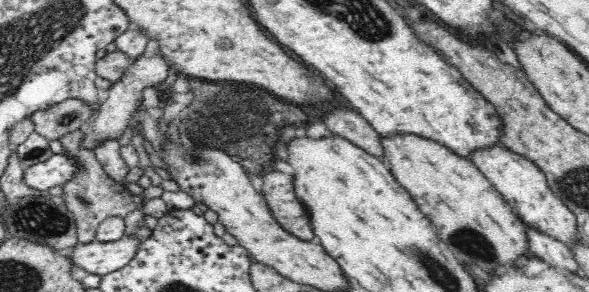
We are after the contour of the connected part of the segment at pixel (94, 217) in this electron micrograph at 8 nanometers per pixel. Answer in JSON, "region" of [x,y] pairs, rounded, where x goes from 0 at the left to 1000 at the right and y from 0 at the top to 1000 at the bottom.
{"region":[[[127,438],[124,452],[110,452],[98,479],[107,497],[105,531],[126,555],[126,596],[107,630],[105,675],[110,678],[110,712],[117,716],[131,764],[131,822],[141,836],[153,832],[161,815],[171,760],[185,743],[205,743],[211,750],[219,729],[234,712],[228,685],[228,664],[211,634],[192,616],[165,551],[163,531],[154,510],[144,510],[144,438]]]}

